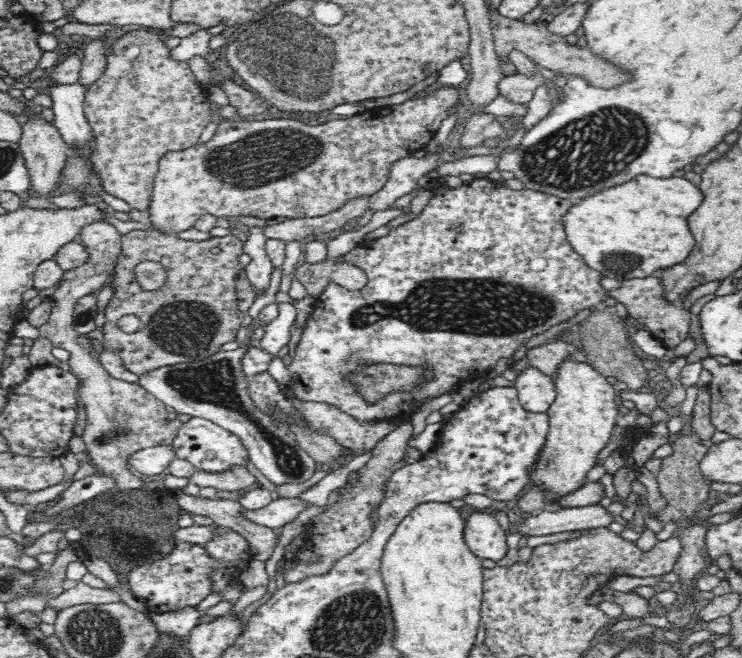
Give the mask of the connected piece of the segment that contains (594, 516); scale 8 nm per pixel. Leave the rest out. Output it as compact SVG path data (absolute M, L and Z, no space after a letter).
M596 504L538 511L519 528L516 526L511 531L527 536L546 536L567 531L586 532L588 529L607 528L613 522L614 517L606 507Z

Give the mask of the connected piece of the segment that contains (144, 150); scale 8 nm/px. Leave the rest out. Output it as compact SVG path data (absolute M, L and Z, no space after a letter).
M175 23L171 29L145 28L122 34L107 50L104 75L88 86L85 94L83 110L93 132L91 162L100 177L102 188L110 196L145 214L152 200L159 160L167 152L196 146L202 130L214 120L217 106L212 108L213 103L208 99L203 85L196 80L188 62L173 60L170 48L163 42L165 38L185 38L200 29L196 23Z

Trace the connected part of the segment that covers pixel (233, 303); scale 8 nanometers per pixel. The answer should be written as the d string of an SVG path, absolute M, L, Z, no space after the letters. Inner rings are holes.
M148 229L132 230L122 235L121 241L122 252L118 256L114 275L109 282L114 288L114 293L104 310L106 321L103 325L103 348L120 356L126 370L139 377L164 366L204 360L220 351L220 347L226 342L235 340L244 317L238 309L236 278L238 272L245 268L238 259L243 253L245 243L237 236L229 234L192 241ZM212 248L220 248L221 252L214 254ZM144 261L158 262L166 268L166 284L158 290L144 290L137 281L134 268ZM126 315L134 315L141 320L138 331L126 333L120 329L118 320Z

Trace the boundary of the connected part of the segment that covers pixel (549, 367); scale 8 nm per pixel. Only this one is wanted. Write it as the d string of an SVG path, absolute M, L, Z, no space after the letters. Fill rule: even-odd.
M567 339L544 343L527 350L528 366L537 368L550 378L554 378L559 364L566 357L587 363L583 349L578 349L574 343Z

